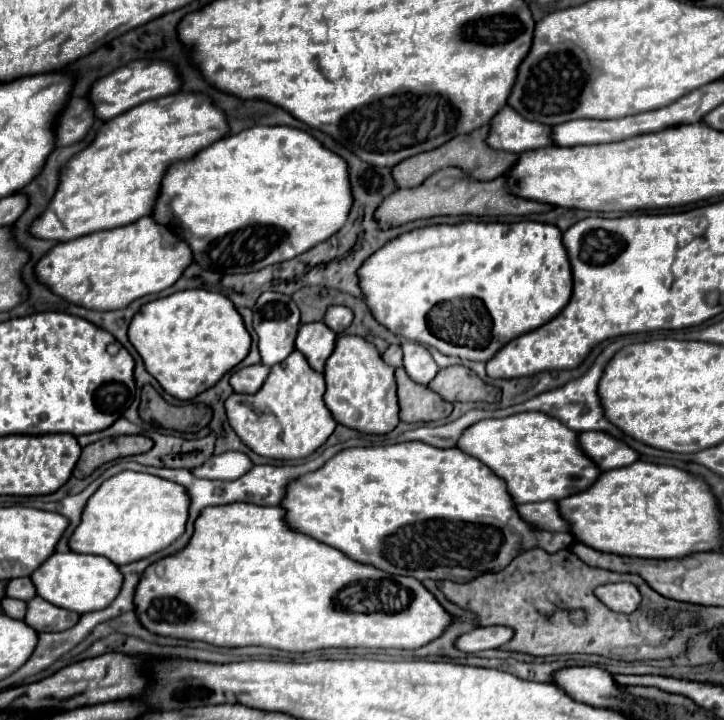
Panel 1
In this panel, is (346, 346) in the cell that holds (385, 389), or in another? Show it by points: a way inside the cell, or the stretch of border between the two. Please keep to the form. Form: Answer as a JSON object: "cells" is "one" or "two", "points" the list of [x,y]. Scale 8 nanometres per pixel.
{"cells":"one","points":[[387,379],[358,348]]}

